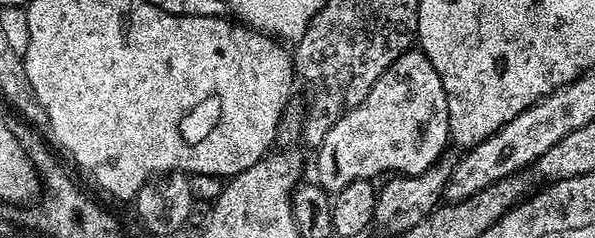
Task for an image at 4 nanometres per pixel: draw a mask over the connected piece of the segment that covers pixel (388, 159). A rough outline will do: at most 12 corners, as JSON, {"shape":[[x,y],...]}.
{"shape":[[421,50],[332,126],[314,179],[420,176],[449,148],[449,102]]}

